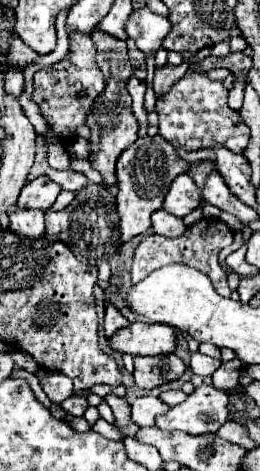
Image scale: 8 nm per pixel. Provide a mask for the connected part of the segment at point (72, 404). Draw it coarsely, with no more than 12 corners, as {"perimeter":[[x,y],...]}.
{"perimeter":[[69,396],[61,402],[67,414],[83,416],[87,400],[83,396]]}

